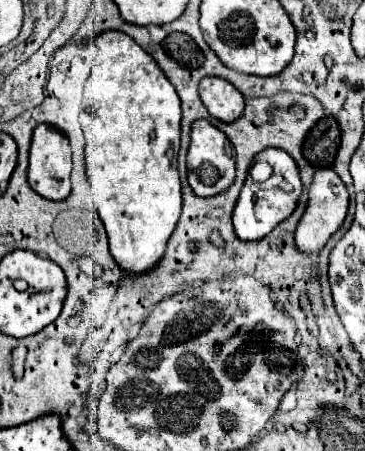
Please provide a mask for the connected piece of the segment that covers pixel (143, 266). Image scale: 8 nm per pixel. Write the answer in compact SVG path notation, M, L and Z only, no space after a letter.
M105 31L93 43L97 47L95 67L85 83L85 117L81 121L87 141L85 155L91 197L107 229L109 251L115 263L129 275L143 275L163 259L167 241L181 217L181 181L177 171L181 99L155 59L129 35Z

